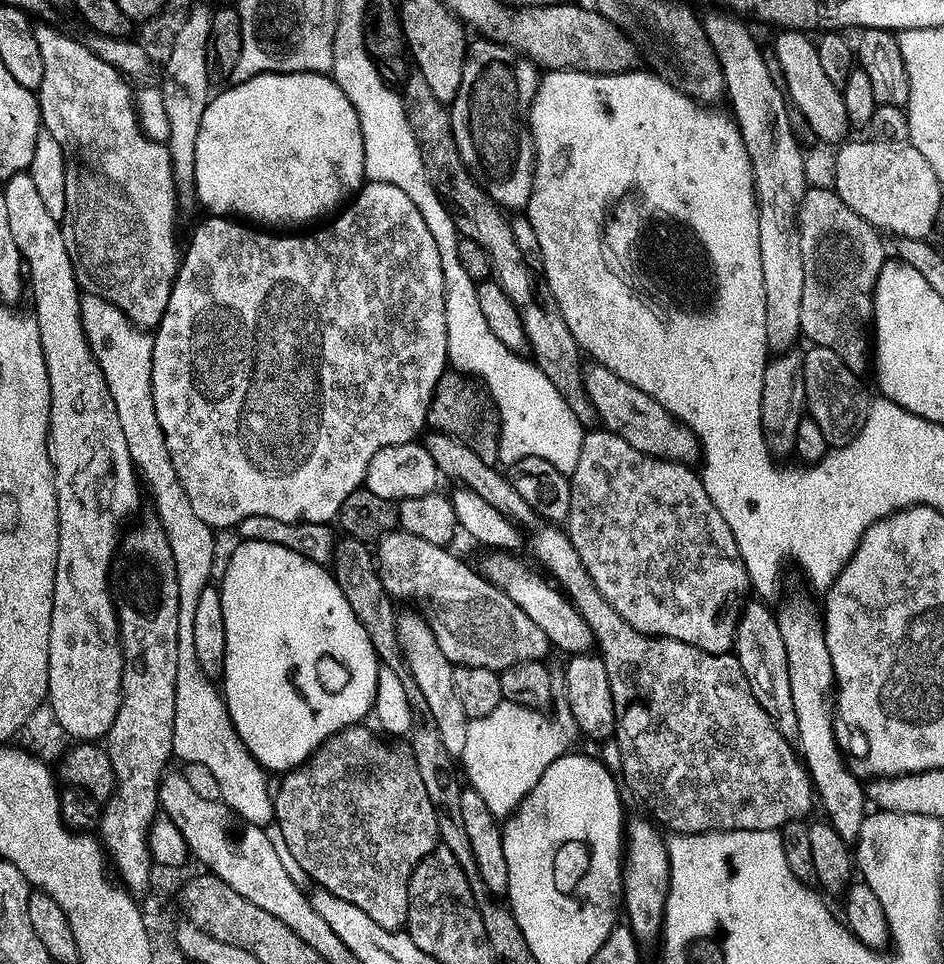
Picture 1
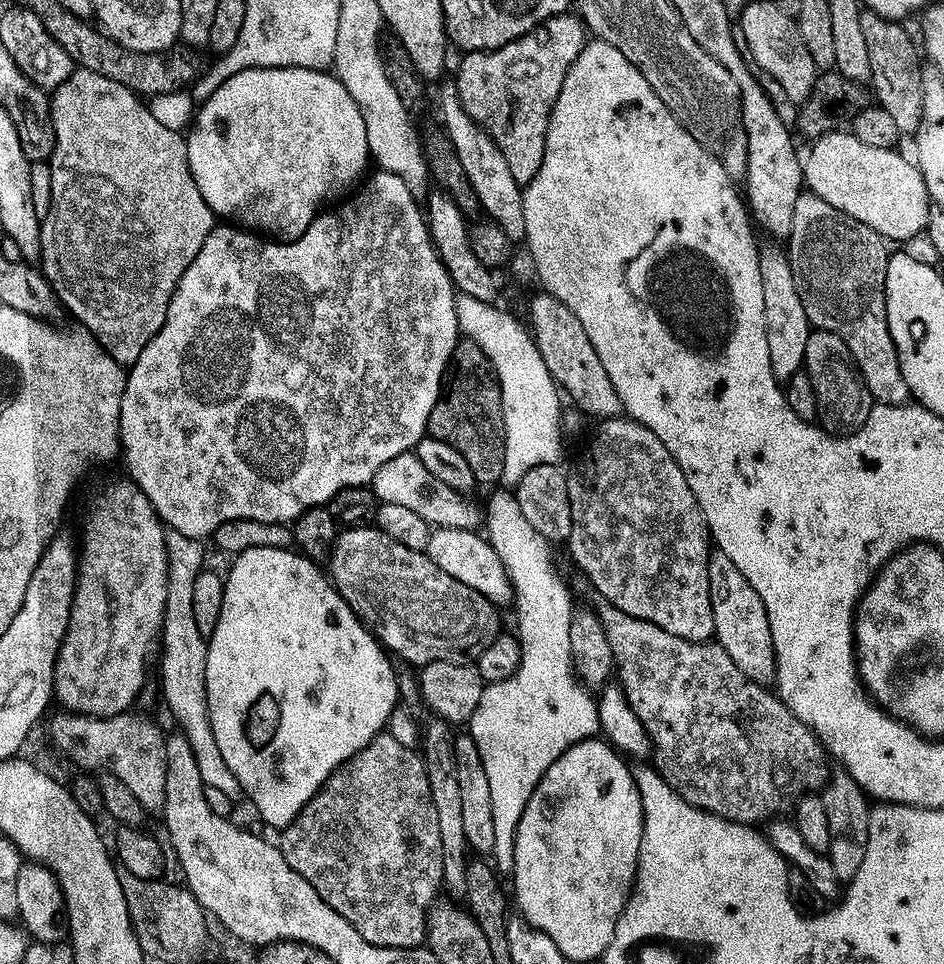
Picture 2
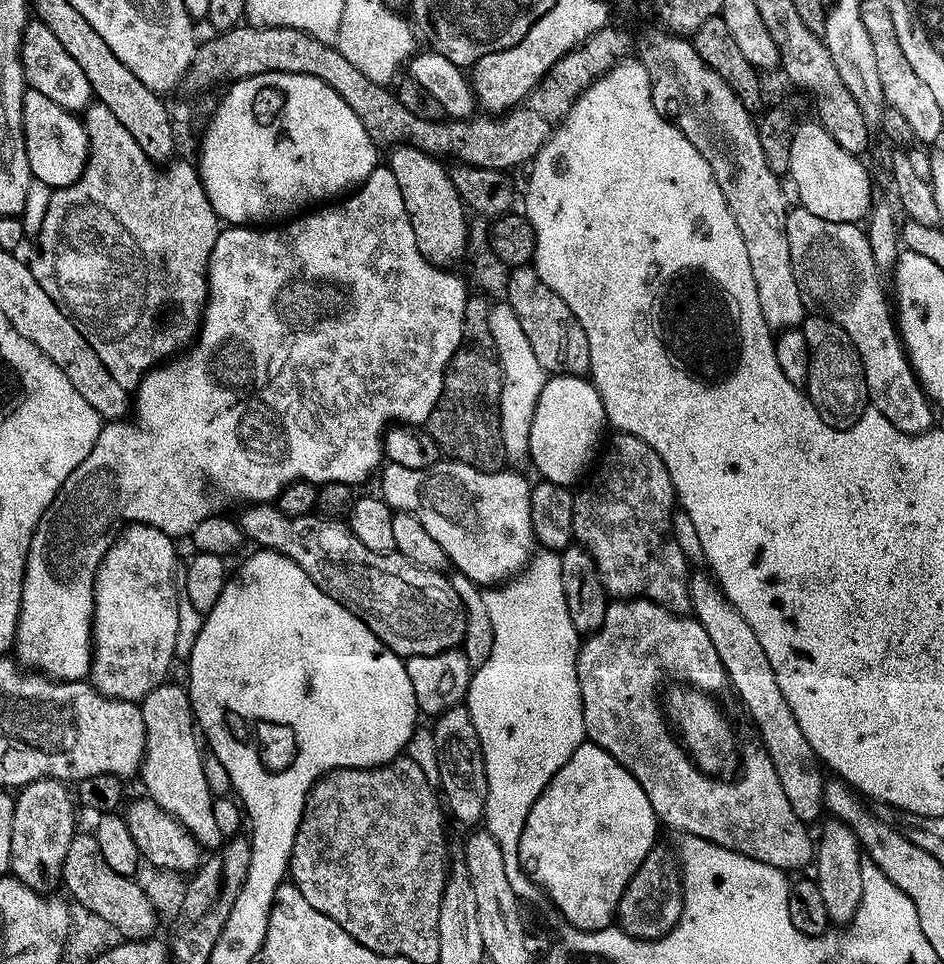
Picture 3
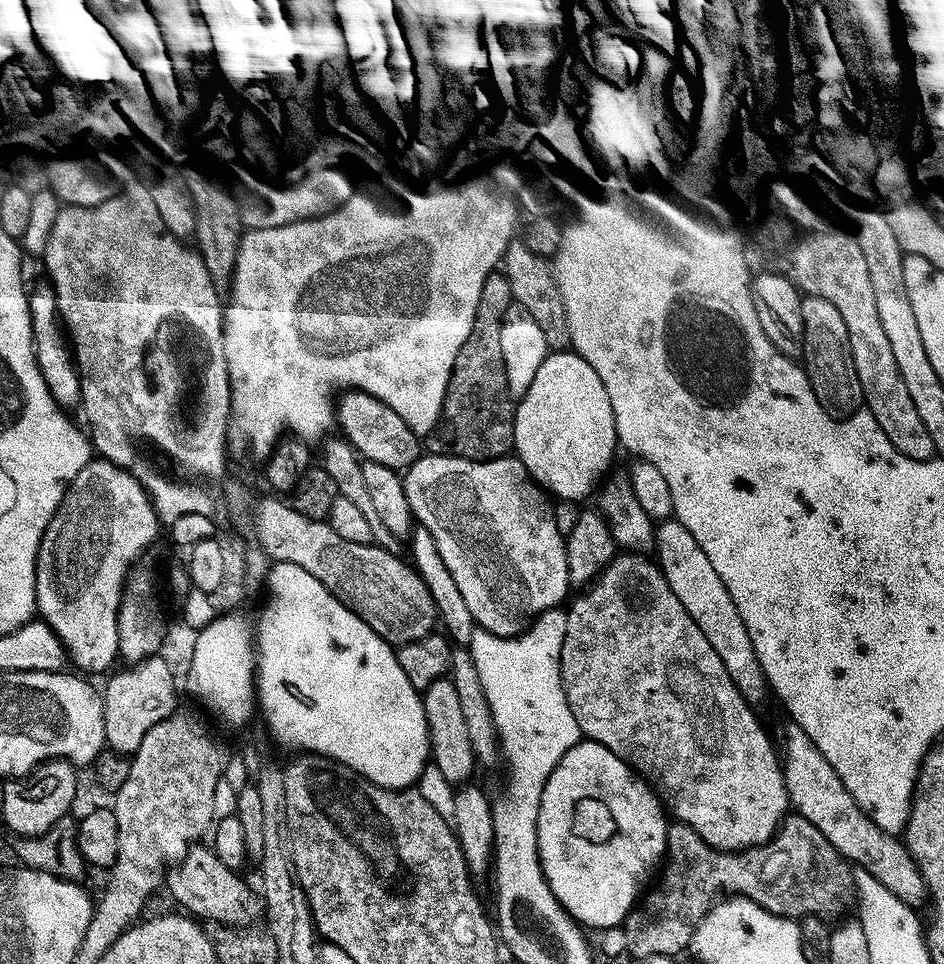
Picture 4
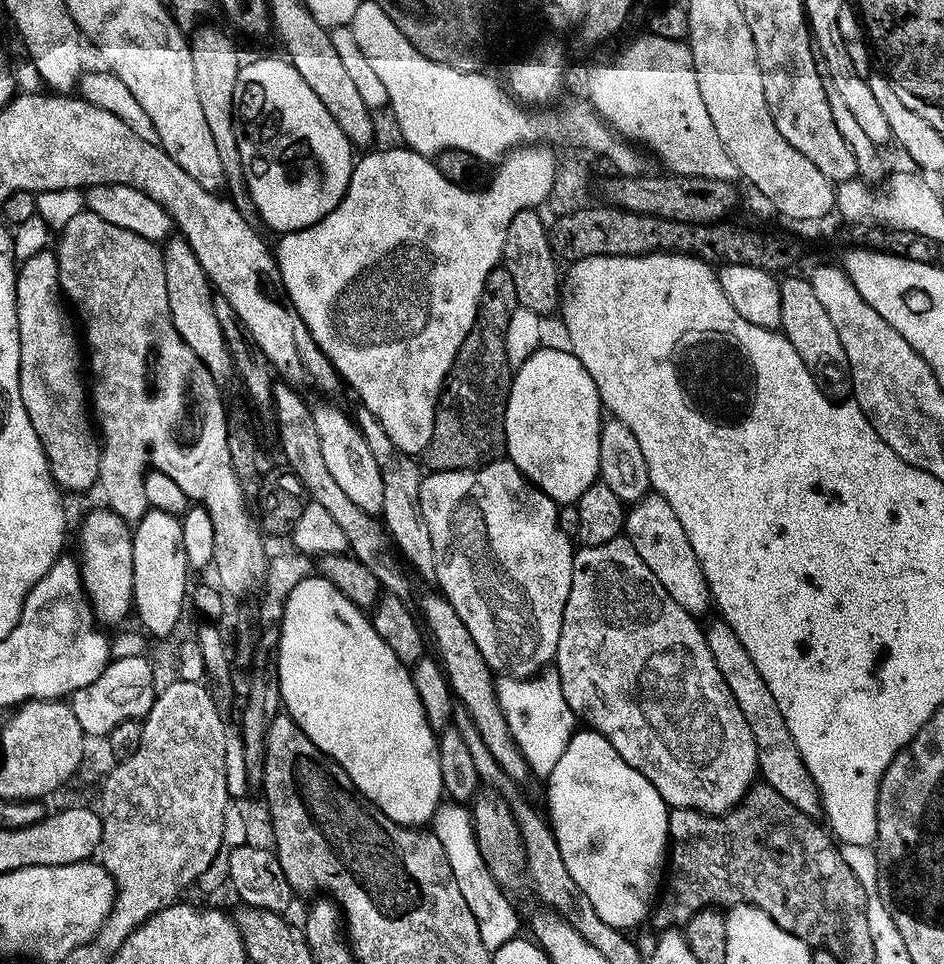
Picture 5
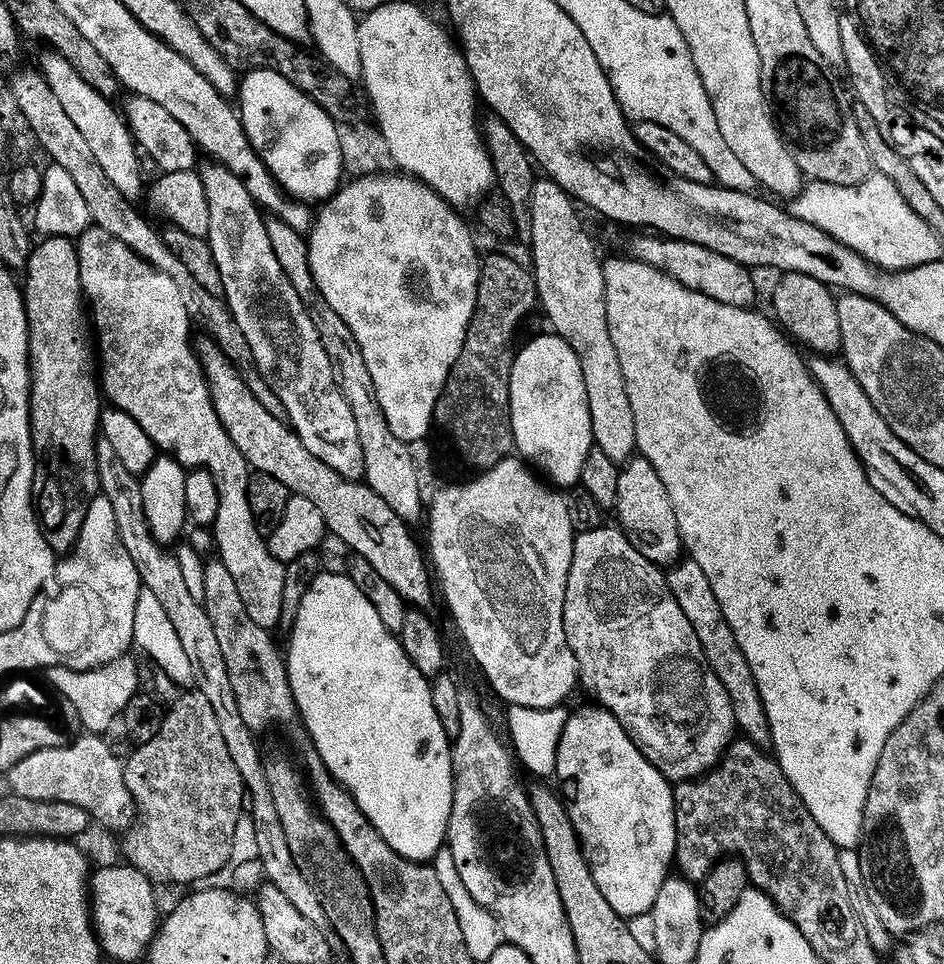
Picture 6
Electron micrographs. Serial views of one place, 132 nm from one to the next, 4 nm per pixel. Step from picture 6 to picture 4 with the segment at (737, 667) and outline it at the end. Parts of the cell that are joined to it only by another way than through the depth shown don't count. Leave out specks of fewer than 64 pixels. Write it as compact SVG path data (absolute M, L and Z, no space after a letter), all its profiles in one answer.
M785 724L782 771L789 805L802 818L806 818L806 822L814 822L814 826L818 826L818 830L826 834L826 842L830 842L830 846L834 846L838 854L842 854L853 865L868 870L904 904L919 906L923 900L925 903L928 886L903 839L879 828L871 816L860 809L858 802L854 802L850 790L842 786L842 778L838 778L834 766L826 762L826 758L817 750L814 742L810 742L807 734L796 724Z

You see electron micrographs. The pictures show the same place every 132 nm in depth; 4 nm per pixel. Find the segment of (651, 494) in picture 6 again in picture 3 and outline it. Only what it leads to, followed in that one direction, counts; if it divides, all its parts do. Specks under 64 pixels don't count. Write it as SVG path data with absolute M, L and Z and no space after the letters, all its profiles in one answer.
M693 571L688 582L688 593L692 599L691 615L700 621L706 634L710 634L710 642L714 642L714 650L718 650L718 658L728 675L730 688L736 691L752 715L752 720L760 731L762 747L770 762L774 762L778 782L782 782L782 794L786 794L794 814L798 814L800 820L813 822L826 812L826 776L820 773L822 761L810 742L806 742L806 734L802 734L802 726L798 726L798 718L794 718L794 710L790 710L790 702L786 702L786 694L782 694L778 678L774 678L774 670L766 659L766 650L762 650L754 630L750 630L750 622L742 618L739 610L724 595L724 589L705 572Z

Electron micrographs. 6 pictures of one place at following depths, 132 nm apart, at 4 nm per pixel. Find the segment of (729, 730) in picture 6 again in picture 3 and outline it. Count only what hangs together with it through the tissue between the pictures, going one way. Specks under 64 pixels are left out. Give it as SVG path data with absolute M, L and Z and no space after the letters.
M616 598L609 603L608 609L606 610L606 618L602 618L602 626L600 629L598 629L596 632L591 633L587 637L588 640L579 645L578 651L576 653L576 673L578 674L578 682L580 683L580 688L581 688L581 702L582 702L582 718L585 719L585 737L591 743L594 743L598 745L599 748L605 748L610 755L613 756L616 761L621 764L622 767L627 772L631 772L632 777L636 779L638 782L638 786L642 786L642 790L646 790L646 798L650 798L650 806L654 806L654 814L656 815L657 821L661 825L664 824L669 824L670 827L674 828L678 834L683 834L685 836L697 836L698 838L702 838L703 840L709 840L710 842L714 842L718 846L722 846L723 848L733 848L736 852L741 852L742 854L746 854L750 858L754 858L758 862L766 862L770 866L774 866L775 868L783 870L785 873L792 874L792 871L795 870L795 868L804 868L813 863L814 860L814 836L811 836L810 833L808 833L808 828L809 825L805 823L805 821L800 820L798 818L798 814L794 814L794 809L790 806L790 802L786 799L786 794L782 794L782 782L778 782L778 774L774 770L774 762L770 762L770 758L768 757L767 752L764 751L763 747L756 746L756 748L748 748L744 752L744 761L741 762L740 764L740 777L737 778L736 781L731 784L730 781L728 780L720 780L724 778L717 778L715 775L709 774L707 772L702 772L700 771L699 768L696 767L696 763L692 760L692 757L688 755L685 747L683 744L680 743L679 739L673 733L670 731L670 724L669 721L666 719L666 712L665 709L662 707L662 700L660 697L660 700L658 697L656 697L656 687L659 686L660 683L663 682L664 680L664 675L669 672L670 675L672 676L681 676L682 679L681 681L687 682L689 685L695 686L699 691L705 693L705 694L716 694L716 691L719 690L720 687L725 687L725 685L728 684L728 675L725 674L724 672L724 667L722 666L722 662L718 658L718 650L714 650L714 642L710 642L710 634L706 634L706 630L704 629L703 626L700 625L700 621L693 618L691 615L688 614L681 614L678 612L672 612L669 608L663 608L661 604L655 604L653 600L642 600L639 598Z

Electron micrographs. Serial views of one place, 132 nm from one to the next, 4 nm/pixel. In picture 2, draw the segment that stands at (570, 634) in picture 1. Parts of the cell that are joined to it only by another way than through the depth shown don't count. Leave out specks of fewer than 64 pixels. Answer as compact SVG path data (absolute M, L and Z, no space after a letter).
M433 527L426 555L434 562L434 566L438 566L438 570L446 570L446 574L450 574L450 578L458 578L462 586L478 590L478 594L486 597L491 604L503 606L513 603L512 579L508 577L508 571L504 569L495 548L479 531L470 528Z

